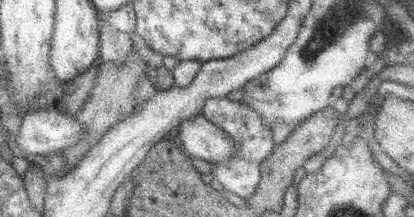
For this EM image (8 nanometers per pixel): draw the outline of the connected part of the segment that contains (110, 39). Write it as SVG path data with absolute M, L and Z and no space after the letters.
M106 16L101 18L101 55L108 62L128 62L134 49L134 40L129 32L117 29Z

